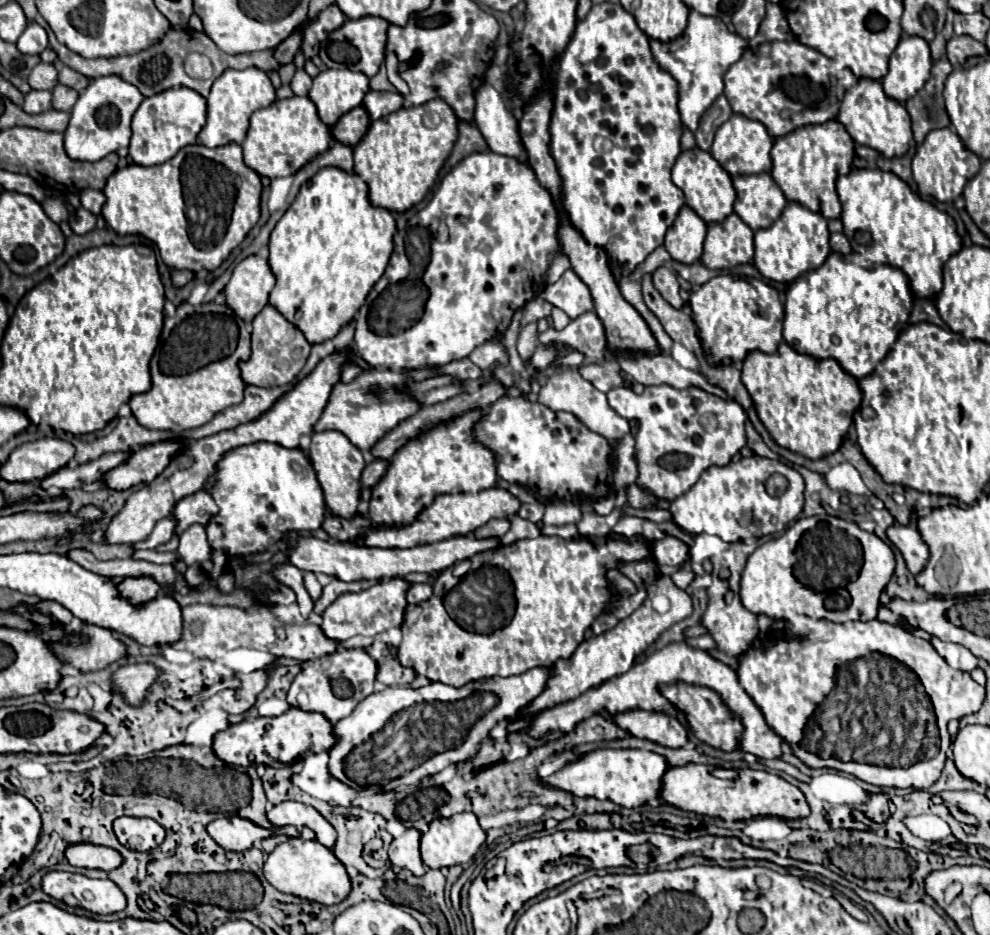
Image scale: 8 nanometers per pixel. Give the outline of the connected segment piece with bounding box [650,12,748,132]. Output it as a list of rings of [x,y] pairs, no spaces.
[[[690,12],[688,26],[680,38],[670,42],[650,40],[650,48],[656,62],[666,72],[670,72],[678,82],[678,110],[680,110],[682,124],[686,128],[690,128],[692,132],[698,128],[702,114],[724,90],[724,80],[722,80],[724,72],[732,64],[736,64],[736,60],[740,60],[746,46],[748,42],[736,32],[730,32],[720,18],[702,16],[698,12]]]

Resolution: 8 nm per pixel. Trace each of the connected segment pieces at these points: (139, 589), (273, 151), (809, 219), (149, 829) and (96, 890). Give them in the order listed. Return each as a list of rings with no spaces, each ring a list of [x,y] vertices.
[[[126,578],[118,584],[120,596],[130,600],[132,604],[142,604],[152,600],[160,592],[160,584],[156,584],[152,578]]]
[[[292,96],[260,108],[250,118],[246,140],[242,142],[244,162],[256,174],[266,178],[296,174],[308,160],[330,146],[330,128],[318,118],[318,110],[308,96]]]
[[[790,202],[770,228],[754,232],[754,264],[760,270],[760,274],[768,280],[792,282],[800,274],[818,268],[826,260],[826,256],[830,254],[828,238],[828,224],[820,212],[812,212],[798,202]]]
[[[122,816],[114,820],[114,834],[122,846],[134,852],[148,852],[162,844],[166,832],[152,818]]]
[[[48,872],[42,878],[42,890],[92,914],[112,914],[126,908],[126,896],[112,880],[92,880],[74,872]]]

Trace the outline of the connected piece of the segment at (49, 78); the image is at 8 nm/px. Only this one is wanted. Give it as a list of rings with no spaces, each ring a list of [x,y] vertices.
[[[40,62],[28,76],[28,82],[36,90],[52,90],[58,84],[58,70],[54,64]]]

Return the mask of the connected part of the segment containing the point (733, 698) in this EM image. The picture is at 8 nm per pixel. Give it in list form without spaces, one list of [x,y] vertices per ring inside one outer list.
[[[672,642],[668,646],[664,646],[662,650],[656,650],[654,654],[650,654],[646,660],[636,662],[626,674],[620,674],[608,682],[604,682],[598,688],[588,690],[586,694],[556,704],[552,708],[546,708],[534,716],[528,718],[528,728],[526,734],[534,740],[542,740],[550,730],[552,732],[562,732],[568,734],[572,732],[572,728],[576,728],[576,724],[580,720],[586,720],[588,716],[594,714],[602,714],[602,716],[616,716],[622,712],[630,712],[630,710],[646,710],[646,712],[662,712],[662,714],[676,714],[676,706],[672,702],[668,702],[660,690],[662,684],[674,684],[674,682],[686,682],[686,684],[696,684],[696,686],[706,686],[714,692],[720,694],[722,702],[728,706],[728,710],[740,718],[742,722],[742,736],[740,736],[740,750],[742,752],[750,752],[756,758],[780,758],[782,750],[782,738],[776,736],[768,724],[764,722],[764,716],[760,712],[760,708],[752,702],[752,698],[744,692],[744,688],[738,682],[736,672],[722,664],[720,660],[712,658],[706,650],[698,650],[688,646],[686,642]]]

